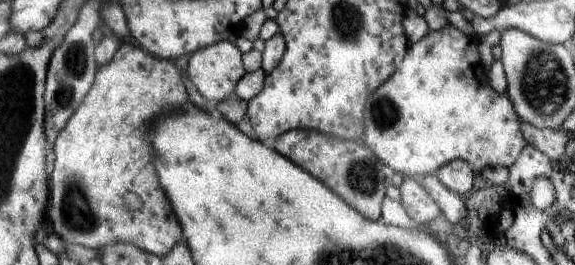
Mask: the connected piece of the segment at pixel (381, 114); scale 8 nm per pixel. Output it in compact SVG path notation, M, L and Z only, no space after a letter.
M452 24L438 31L429 31L425 38L422 38L415 44L408 45L407 54L401 61L400 67L392 74L369 98L365 104L365 112L363 112L364 131L360 142L362 142L371 152L384 164L386 169L391 169L402 176L414 177L422 175L431 175L437 172L440 166L451 162L452 160L464 160L469 163L469 166L478 174L486 166L503 166L510 168L518 159L519 153L527 146L524 139L521 124L522 121L515 114L510 98L505 95L500 95L495 92L486 79L487 70L481 70L478 66L479 51L479 36L465 35Z

